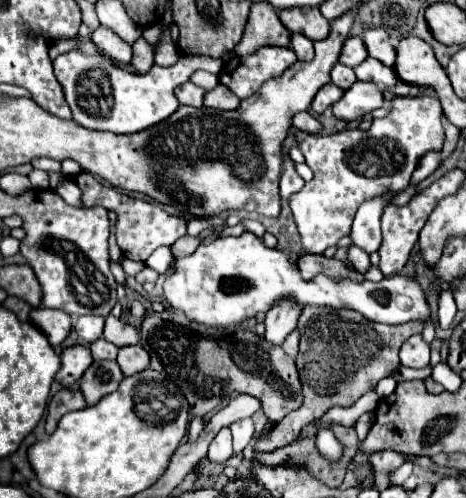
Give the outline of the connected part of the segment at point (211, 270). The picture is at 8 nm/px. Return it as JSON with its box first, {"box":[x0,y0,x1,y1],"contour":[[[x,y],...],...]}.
{"box":[164,232,436,344],"contour":[[[244,232],[242,236],[228,236],[220,238],[208,246],[198,246],[194,254],[186,258],[176,258],[174,260],[174,272],[164,280],[164,298],[174,310],[182,310],[186,318],[198,324],[206,326],[230,326],[230,324],[242,324],[250,318],[256,318],[258,314],[266,314],[278,300],[282,298],[292,298],[298,306],[326,306],[334,310],[354,310],[360,312],[366,320],[378,322],[378,324],[404,324],[410,320],[424,320],[424,340],[430,344],[436,338],[435,326],[430,320],[430,306],[424,298],[424,292],[416,278],[404,278],[404,276],[390,276],[380,282],[370,282],[370,280],[350,280],[350,278],[330,278],[326,274],[316,274],[312,280],[304,280],[300,274],[298,264],[282,250],[270,250],[264,246],[262,238],[258,238],[252,232]]]}

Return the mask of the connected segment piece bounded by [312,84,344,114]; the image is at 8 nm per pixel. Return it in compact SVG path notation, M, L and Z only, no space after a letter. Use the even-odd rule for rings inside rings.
M326 84L318 94L316 94L316 98L314 98L314 102L312 102L312 110L316 112L316 114L322 114L326 108L330 108L334 102L338 102L340 98L342 98L342 90L340 88L336 88L334 84Z

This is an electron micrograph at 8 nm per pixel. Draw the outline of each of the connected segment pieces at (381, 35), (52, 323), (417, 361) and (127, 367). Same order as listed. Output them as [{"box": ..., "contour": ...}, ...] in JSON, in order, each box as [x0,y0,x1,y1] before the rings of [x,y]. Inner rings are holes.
[{"box":[362,28,396,66],"contour":[[[374,28],[366,30],[362,40],[364,40],[364,46],[372,58],[380,60],[386,66],[394,66],[396,52],[394,52],[394,48],[388,40],[388,34],[384,30],[374,30]]]},{"box":[30,308,72,346],"contour":[[[32,308],[30,312],[30,320],[48,336],[52,346],[58,346],[64,342],[64,338],[68,336],[72,324],[70,324],[70,316],[66,312],[60,310],[50,310],[50,308]]]},{"box":[400,336,430,368],"contour":[[[412,336],[400,350],[400,364],[408,368],[426,368],[430,364],[430,346],[422,336]]]},{"box":[116,344,150,376],"contour":[[[140,344],[124,346],[124,348],[120,348],[116,362],[122,368],[124,376],[134,376],[134,374],[138,374],[150,366],[150,356]]]}]

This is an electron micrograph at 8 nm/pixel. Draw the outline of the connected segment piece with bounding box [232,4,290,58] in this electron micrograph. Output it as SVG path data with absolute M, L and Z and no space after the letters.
M252 4L246 32L232 52L234 56L244 58L264 46L290 46L290 34L280 24L278 12L272 4Z

